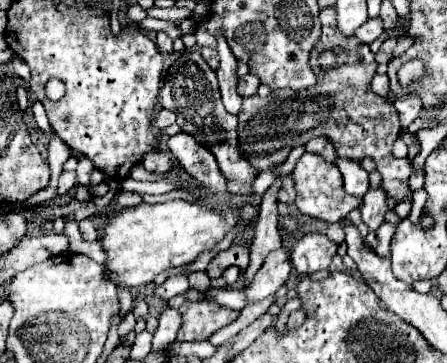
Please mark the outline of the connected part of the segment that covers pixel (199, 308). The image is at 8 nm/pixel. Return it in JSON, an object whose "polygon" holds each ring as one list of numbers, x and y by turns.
{"polygon":[[210,300,186,302,180,306,182,328,178,340,206,340,216,330,234,322,238,312,222,308]]}

